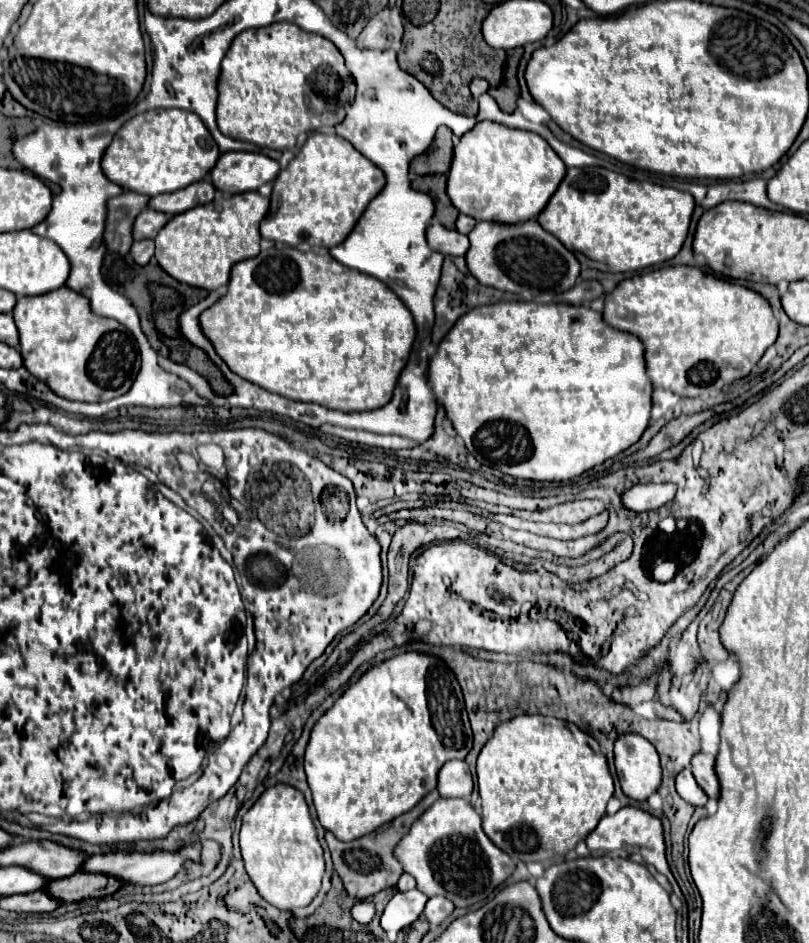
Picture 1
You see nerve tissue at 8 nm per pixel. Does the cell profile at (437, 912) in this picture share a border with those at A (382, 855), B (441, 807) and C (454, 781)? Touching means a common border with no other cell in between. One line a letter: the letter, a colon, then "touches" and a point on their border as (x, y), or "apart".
A: apart
B: touches (444, 897)
C: apart

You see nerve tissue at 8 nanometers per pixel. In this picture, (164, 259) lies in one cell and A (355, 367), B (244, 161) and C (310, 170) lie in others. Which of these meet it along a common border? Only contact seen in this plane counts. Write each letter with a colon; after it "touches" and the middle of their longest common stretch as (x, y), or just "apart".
A: touches (237, 263)
B: touches (236, 193)
C: touches (264, 218)

